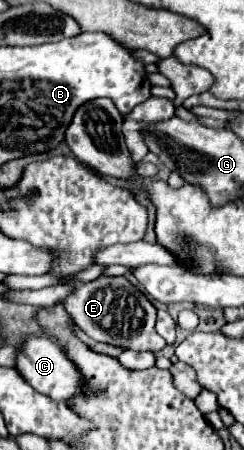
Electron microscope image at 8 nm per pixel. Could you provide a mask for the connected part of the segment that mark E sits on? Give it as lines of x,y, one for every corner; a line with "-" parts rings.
101,276
89,284
77,284
75,292
67,296
63,304
73,324
97,342
113,344
123,350
149,350
155,354
165,348
165,340
155,332
155,306
123,276

